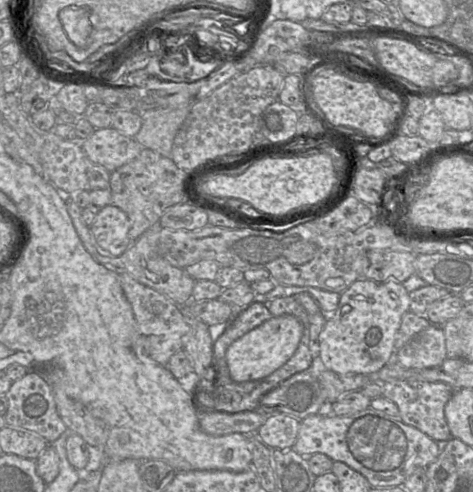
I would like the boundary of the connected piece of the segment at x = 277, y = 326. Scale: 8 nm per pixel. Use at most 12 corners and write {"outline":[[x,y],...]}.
{"outline":[[293,315],[272,317],[227,349],[234,382],[265,378],[304,333]]}

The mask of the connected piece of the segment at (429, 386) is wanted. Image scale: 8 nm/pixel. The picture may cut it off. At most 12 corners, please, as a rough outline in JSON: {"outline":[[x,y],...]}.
{"outline":[[390,380],[382,397],[435,441],[453,438],[443,382]]}

